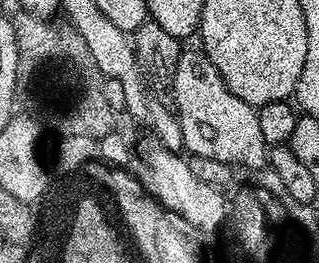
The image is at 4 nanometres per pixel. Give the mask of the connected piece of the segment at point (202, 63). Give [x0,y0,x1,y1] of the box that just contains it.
[171,46,267,170]

